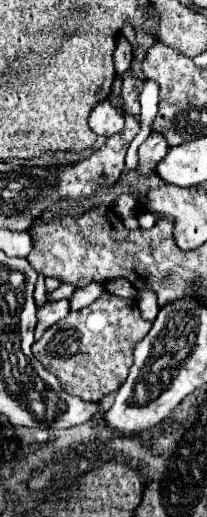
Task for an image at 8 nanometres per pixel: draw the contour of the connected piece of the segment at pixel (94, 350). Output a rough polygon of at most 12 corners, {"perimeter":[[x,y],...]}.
{"perimeter":[[105,291],[33,343],[63,391],[123,385],[151,323]]}

